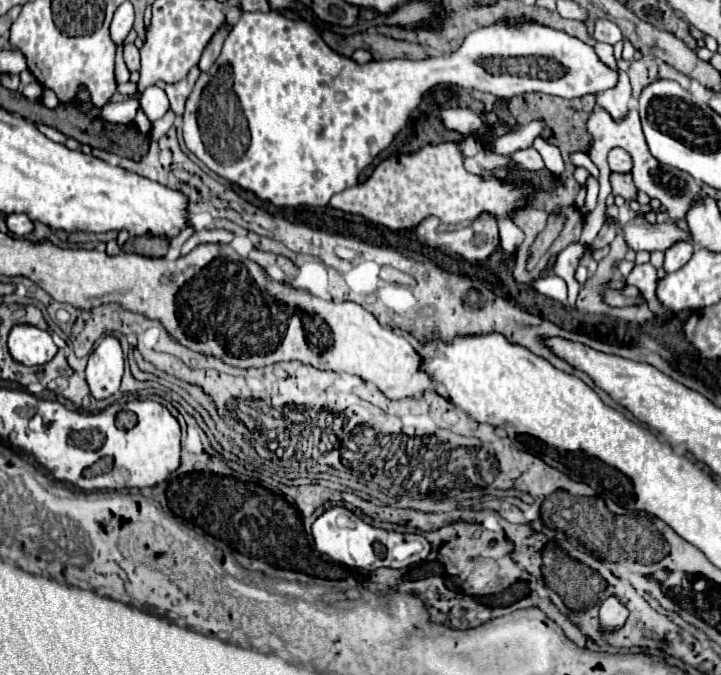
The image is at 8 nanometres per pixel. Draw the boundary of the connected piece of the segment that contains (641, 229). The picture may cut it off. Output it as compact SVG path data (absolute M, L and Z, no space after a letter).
M634 219L626 225L620 225L626 243L634 251L668 251L672 245L680 241L692 243L690 231L678 229L674 223L664 225L650 225L646 219Z

